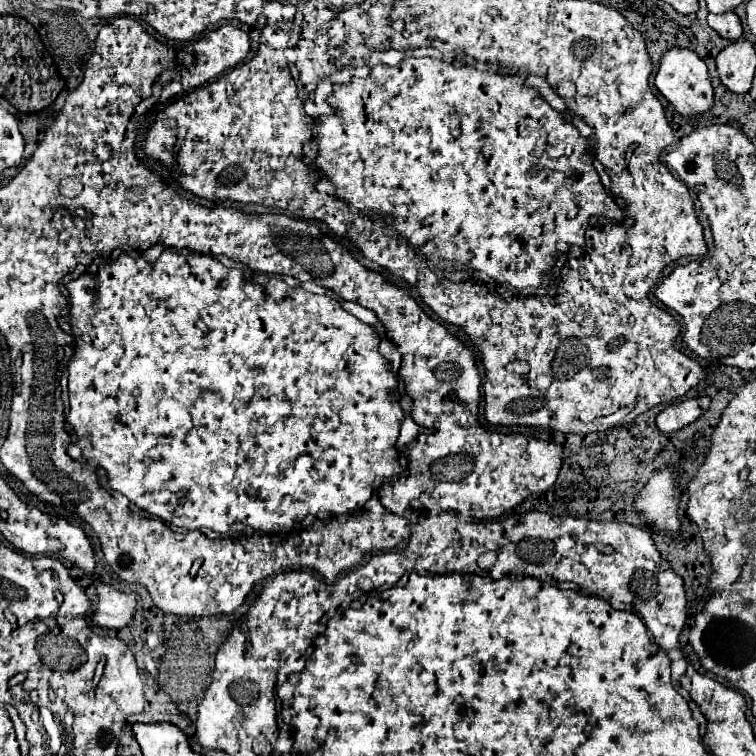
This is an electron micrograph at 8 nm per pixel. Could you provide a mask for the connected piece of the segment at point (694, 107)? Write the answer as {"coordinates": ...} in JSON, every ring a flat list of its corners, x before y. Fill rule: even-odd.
{"coordinates":[[682,47,668,49,660,59,660,67,658,67,654,85,674,105,674,109,682,115,706,113,714,101,714,89,712,89,712,83,708,77,706,63,690,49,682,49]]}

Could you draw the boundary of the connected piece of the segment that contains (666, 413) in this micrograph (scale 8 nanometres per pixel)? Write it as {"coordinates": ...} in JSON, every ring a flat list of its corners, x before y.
{"coordinates":[[706,395,696,397,696,399,684,399,684,401,672,403,664,411,658,413,656,427,662,433,678,431,678,429,690,425,692,421,696,421,700,415,704,415,708,407,710,407,710,397,706,397]]}

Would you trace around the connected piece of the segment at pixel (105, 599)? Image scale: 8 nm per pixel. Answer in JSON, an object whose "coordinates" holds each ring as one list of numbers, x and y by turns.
{"coordinates":[[96,583,96,591,98,591,98,607,92,613,92,621,106,629,122,629,124,625,128,625,136,607,134,595,120,593,104,583]]}

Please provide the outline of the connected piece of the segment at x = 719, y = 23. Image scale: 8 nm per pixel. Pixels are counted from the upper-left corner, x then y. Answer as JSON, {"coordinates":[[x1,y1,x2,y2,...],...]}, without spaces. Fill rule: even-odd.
{"coordinates":[[734,11,722,13,722,15,712,15,708,13,708,25,724,39,740,39,742,37,742,23]]}

